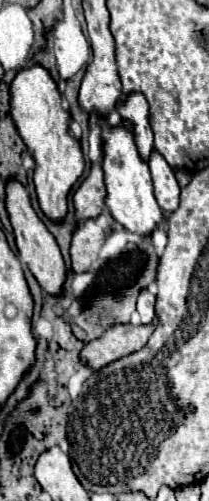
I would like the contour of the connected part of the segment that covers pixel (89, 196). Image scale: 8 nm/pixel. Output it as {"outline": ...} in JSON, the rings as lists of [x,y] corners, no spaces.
{"outline":[[[99,161],[97,165],[93,165],[87,179],[73,193],[75,221],[83,223],[87,219],[99,217],[101,209],[103,209],[103,199],[105,199],[105,183],[103,183],[101,161]]]}

